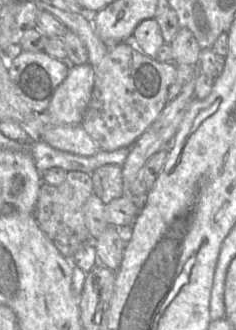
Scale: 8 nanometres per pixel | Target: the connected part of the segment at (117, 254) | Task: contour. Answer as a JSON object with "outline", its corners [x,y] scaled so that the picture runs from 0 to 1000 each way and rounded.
{"outline":[[[462,682],[407,724],[390,724],[411,770],[411,800],[492,824],[521,785],[525,752],[547,724],[551,694],[504,694]]]}

